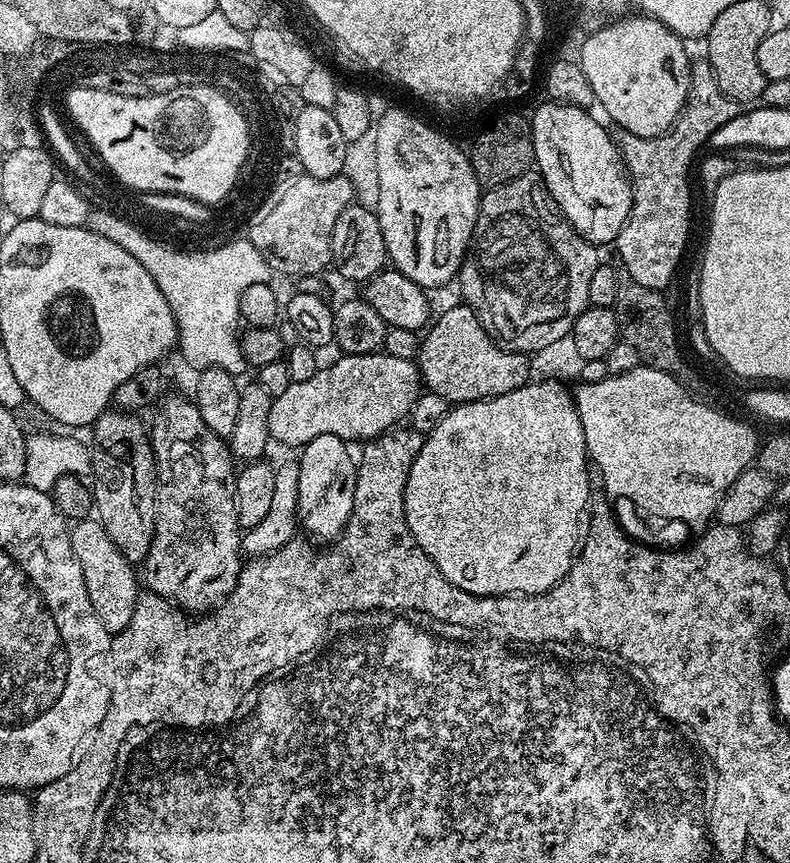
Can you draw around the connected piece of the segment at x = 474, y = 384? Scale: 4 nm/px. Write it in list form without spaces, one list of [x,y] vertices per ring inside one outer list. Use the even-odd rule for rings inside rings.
[[[457,302],[435,320],[436,317],[420,342],[418,367],[427,391],[442,394],[442,398],[458,405],[465,404],[467,400],[492,400],[495,396],[510,394],[510,390],[518,390],[523,384],[529,383],[529,357],[493,340],[467,304]]]

